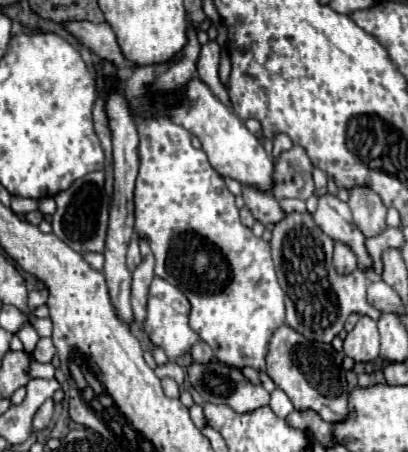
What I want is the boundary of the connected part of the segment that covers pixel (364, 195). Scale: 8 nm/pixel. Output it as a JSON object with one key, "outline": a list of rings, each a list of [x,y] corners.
{"outline":[[[354,187],[350,191],[348,205],[352,209],[354,223],[364,237],[380,235],[386,229],[386,207],[382,205],[382,199],[368,187]]]}

